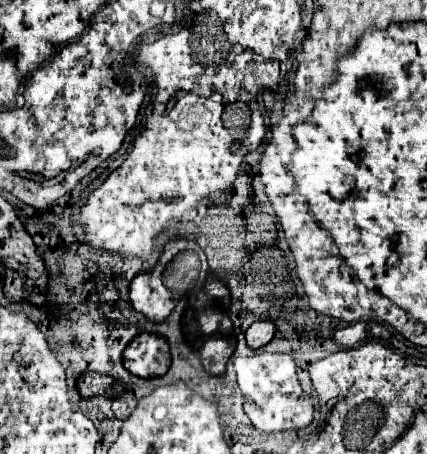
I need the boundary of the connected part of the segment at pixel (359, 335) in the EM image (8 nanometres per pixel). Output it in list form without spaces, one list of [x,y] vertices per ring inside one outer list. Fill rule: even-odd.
[[[354,323],[354,325],[348,325],[344,329],[338,329],[334,333],[334,341],[344,345],[344,347],[356,347],[358,343],[366,341],[368,339],[368,329],[370,325],[368,323]]]

